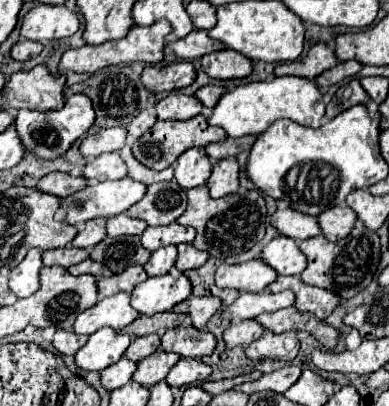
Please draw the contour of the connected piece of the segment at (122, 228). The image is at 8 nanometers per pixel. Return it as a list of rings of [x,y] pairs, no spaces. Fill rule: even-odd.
[[[126,213],[106,219],[106,235],[108,237],[122,237],[122,235],[142,235],[148,225],[140,219],[132,219]]]

